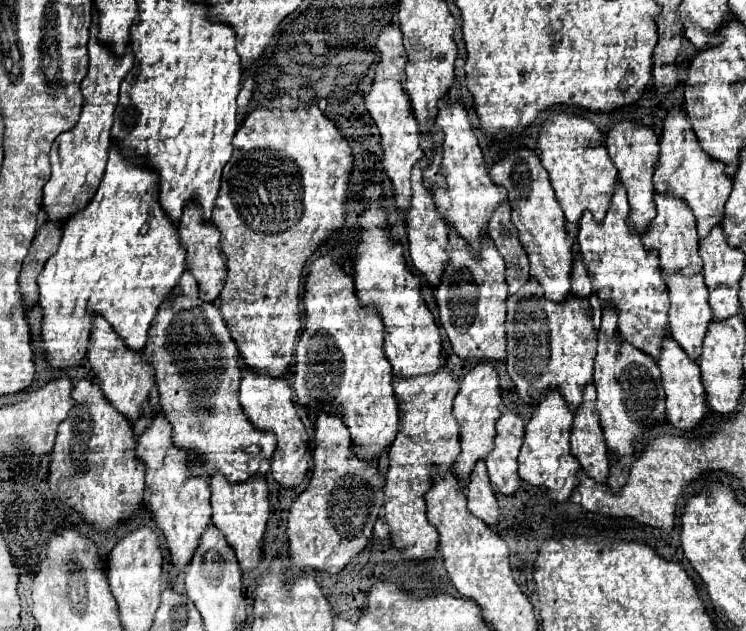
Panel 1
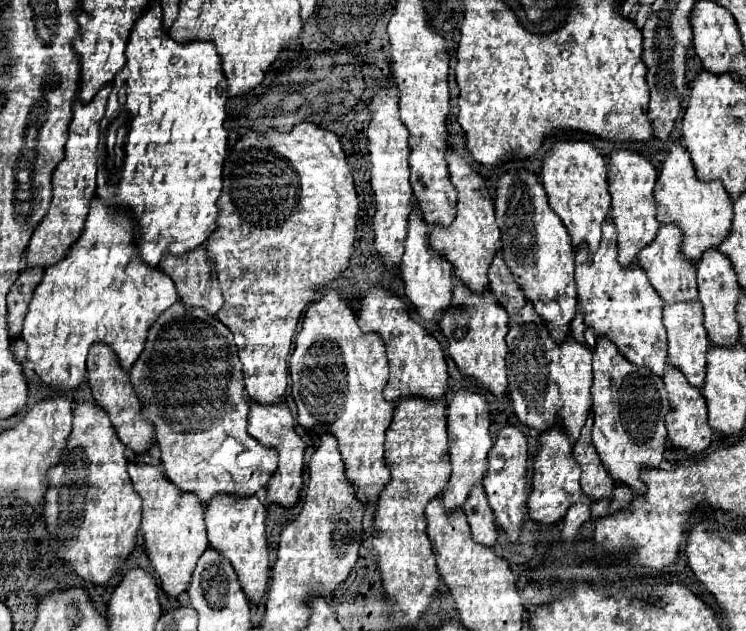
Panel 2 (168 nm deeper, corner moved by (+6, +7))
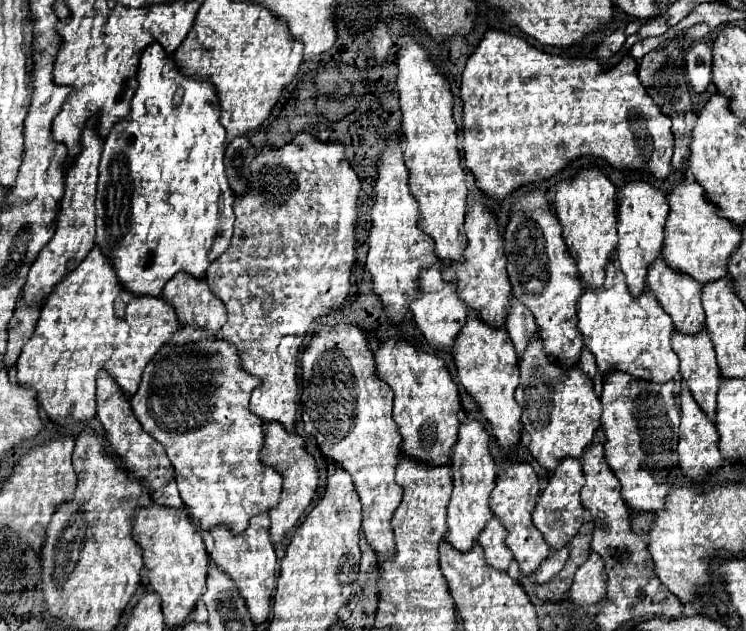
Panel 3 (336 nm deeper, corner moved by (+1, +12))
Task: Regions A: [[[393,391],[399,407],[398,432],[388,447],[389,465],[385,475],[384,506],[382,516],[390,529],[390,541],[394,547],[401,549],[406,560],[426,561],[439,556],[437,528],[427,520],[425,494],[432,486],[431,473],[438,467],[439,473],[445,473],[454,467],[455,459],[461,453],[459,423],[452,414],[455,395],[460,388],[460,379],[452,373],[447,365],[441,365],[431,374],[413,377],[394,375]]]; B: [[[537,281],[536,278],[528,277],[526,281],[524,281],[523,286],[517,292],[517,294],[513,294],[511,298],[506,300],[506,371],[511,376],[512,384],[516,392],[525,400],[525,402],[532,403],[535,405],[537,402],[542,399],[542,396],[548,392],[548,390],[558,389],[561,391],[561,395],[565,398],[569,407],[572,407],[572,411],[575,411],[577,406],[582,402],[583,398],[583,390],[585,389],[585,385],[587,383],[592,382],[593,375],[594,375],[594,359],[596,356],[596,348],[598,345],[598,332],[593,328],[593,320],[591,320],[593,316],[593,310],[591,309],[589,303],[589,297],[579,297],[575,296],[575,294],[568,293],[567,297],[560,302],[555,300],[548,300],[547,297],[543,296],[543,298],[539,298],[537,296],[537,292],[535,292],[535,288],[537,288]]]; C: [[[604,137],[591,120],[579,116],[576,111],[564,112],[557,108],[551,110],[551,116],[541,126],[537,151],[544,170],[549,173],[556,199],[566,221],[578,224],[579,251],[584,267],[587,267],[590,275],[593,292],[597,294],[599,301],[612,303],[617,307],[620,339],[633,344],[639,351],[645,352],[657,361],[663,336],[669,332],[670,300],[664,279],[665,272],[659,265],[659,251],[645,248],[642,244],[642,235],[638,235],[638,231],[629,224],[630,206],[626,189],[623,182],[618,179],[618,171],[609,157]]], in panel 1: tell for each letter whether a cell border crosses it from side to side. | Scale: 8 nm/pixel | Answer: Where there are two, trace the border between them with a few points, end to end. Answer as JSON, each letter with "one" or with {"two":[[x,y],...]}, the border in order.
{"A":"one","B":"one","C":{"two":[[617,178],[602,219],[597,222],[586,210],[578,223]]}}

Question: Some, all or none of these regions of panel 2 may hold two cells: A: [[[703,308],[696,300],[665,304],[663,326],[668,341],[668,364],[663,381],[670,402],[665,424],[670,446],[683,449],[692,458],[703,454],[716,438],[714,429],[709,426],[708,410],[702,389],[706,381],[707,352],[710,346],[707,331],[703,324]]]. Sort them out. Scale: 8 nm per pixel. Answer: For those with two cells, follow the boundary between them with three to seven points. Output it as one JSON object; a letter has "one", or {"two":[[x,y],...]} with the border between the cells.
{"A":{"two":[[668,364],[671,363],[691,384],[701,390]]}}

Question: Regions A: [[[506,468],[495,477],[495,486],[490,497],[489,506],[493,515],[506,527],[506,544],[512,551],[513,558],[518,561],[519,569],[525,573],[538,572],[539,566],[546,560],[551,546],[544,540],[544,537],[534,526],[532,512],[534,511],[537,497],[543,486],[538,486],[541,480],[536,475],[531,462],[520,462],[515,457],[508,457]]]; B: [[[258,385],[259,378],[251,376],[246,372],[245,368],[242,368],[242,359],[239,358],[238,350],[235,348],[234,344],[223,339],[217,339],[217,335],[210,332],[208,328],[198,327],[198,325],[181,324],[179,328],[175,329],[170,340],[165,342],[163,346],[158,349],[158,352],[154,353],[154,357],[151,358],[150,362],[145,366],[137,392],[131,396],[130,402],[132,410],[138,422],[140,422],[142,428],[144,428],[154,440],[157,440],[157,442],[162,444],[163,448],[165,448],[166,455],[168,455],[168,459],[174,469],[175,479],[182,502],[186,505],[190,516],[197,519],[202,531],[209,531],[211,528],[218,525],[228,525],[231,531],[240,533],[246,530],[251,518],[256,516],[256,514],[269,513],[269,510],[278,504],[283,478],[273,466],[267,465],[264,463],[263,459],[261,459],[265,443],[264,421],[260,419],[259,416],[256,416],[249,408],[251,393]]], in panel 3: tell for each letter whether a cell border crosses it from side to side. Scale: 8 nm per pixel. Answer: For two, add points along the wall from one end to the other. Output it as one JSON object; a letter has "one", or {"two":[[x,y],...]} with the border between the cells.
{"A":"one","B":"one"}

